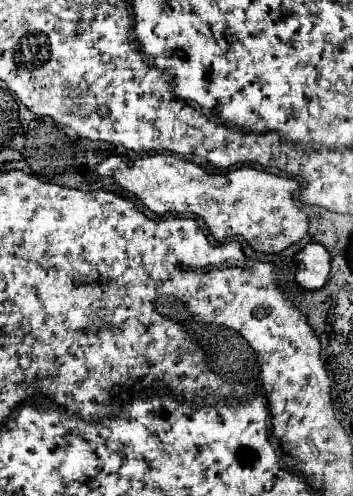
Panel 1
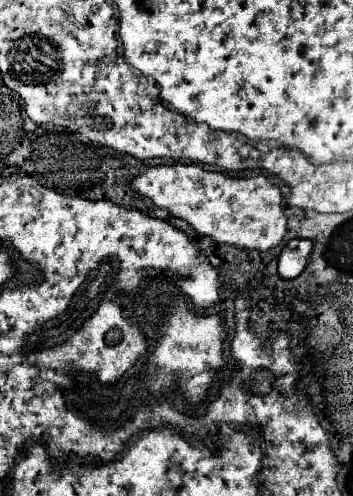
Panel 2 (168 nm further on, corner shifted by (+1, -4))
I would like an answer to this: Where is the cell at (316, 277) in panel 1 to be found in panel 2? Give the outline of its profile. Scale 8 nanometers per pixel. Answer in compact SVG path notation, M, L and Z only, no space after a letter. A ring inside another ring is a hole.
M291 240L279 256L279 274L287 280L297 278L311 260L311 240Z

